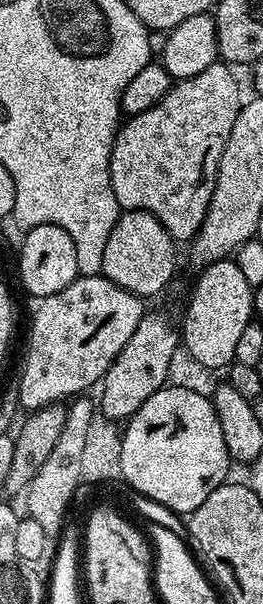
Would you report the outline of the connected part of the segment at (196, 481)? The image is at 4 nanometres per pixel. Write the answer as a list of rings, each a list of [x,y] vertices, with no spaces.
[[[165,386],[125,421],[120,446],[121,479],[170,512],[194,512],[212,490],[227,483],[230,467],[220,418],[216,418],[214,401],[209,396]]]

